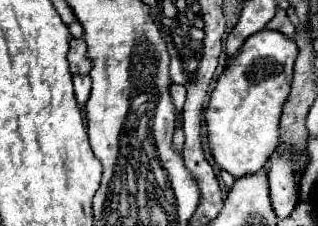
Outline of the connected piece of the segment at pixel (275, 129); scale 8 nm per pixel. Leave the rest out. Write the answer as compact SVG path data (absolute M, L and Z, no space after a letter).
M277 30L255 32L245 40L211 92L205 112L209 148L215 162L235 178L259 172L279 146L279 118L291 92L297 52L297 44Z

